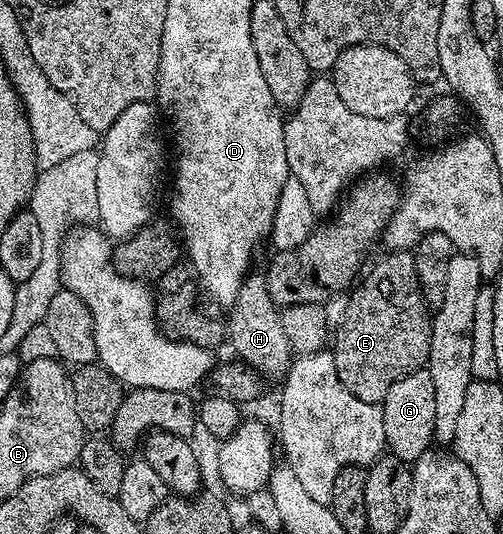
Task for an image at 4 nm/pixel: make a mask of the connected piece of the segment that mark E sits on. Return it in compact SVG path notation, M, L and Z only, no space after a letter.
M414 252L384 254L371 270L366 270L367 278L365 273L350 290L351 302L344 307L339 326L333 329L333 352L341 383L357 399L374 405L385 399L397 379L426 366L431 346L432 314L417 283Z

